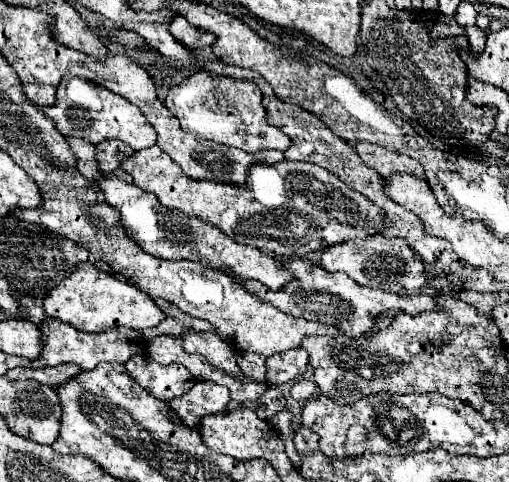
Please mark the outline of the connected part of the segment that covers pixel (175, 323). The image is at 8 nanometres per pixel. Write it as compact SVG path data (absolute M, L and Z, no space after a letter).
M154 299L156 305L166 313L164 323L160 323L154 329L144 329L140 331L146 341L152 341L156 335L172 335L180 337L184 329L189 328L196 332L215 331L215 328L206 320L190 317L188 313L180 311L176 305L166 303L164 299Z

